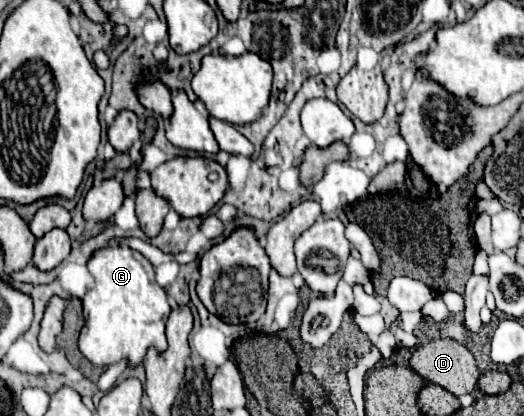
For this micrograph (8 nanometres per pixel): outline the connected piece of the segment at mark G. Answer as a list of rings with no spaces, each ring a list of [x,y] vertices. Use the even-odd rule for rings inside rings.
[[[108,246],[90,258],[88,270],[96,278],[96,286],[82,300],[86,324],[78,338],[80,352],[94,366],[112,366],[128,360],[130,368],[140,366],[152,346],[162,354],[168,348],[164,330],[170,304],[164,288],[154,280],[152,264],[128,246]]]

